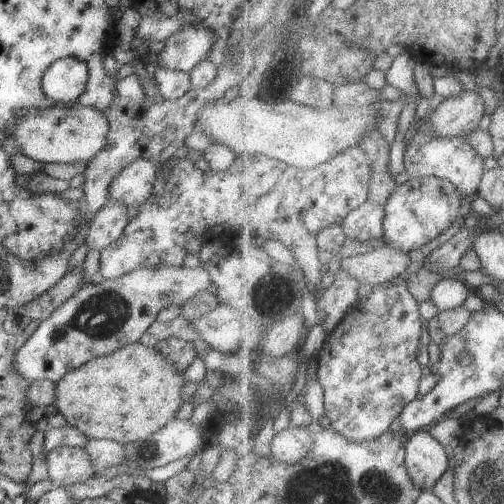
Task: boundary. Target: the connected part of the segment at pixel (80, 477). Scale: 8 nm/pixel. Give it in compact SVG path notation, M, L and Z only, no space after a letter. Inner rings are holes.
M55 448L46 454L49 479L56 487L67 487L94 477L96 470L84 449Z

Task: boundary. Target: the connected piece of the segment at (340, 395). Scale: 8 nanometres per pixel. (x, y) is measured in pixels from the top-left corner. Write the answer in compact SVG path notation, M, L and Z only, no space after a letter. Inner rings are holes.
M397 279L387 281L384 285L375 287L368 299L359 300L359 304L350 312L346 320L343 320L343 323L326 339L324 347L320 352L320 357L318 358L318 364L320 365L318 376L326 389L326 415L330 418L331 424L335 426L335 429L354 443L373 441L380 438L383 434L386 434L386 432L392 428L394 420L398 417L400 418L404 409L420 397L420 382L422 382L422 378L424 378L424 366L420 364L420 352L418 352L418 350L420 350L420 340L422 340L422 332L424 332L427 321L422 317L420 302L416 296L412 294L408 282L398 280L397 284L391 284L391 282L395 280Z

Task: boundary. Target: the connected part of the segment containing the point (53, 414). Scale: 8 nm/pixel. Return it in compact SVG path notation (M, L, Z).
M53 404L32 408L27 412L25 420L34 427L34 440L32 440L34 454L42 454L43 440L49 430L59 429L66 425L65 418Z

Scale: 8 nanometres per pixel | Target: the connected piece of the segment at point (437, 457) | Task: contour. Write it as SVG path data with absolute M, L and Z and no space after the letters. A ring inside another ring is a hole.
M430 431L411 436L407 462L414 482L423 491L430 491L450 470L453 455Z

